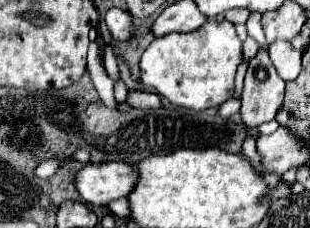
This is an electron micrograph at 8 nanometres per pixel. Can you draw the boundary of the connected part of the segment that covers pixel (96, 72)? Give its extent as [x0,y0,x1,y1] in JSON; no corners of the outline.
[88,42,116,108]

